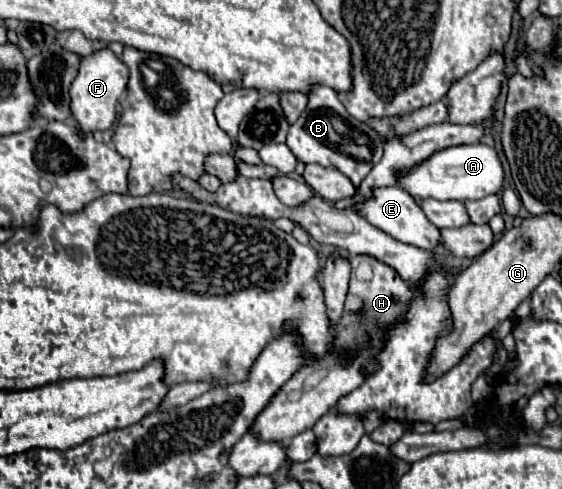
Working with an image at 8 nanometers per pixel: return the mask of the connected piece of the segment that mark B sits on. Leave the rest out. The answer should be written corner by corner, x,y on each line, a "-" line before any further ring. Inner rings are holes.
317,86
309,94
309,104
301,112
295,124
291,124
287,134
287,148
295,154
297,160
303,164
321,164
321,166
335,166
339,168
357,188
361,180
371,172
371,168
381,160
383,156
383,142
379,134
365,122
359,122
357,118
351,118
351,114
345,110
341,100
337,98
335,90
329,90
327,86

